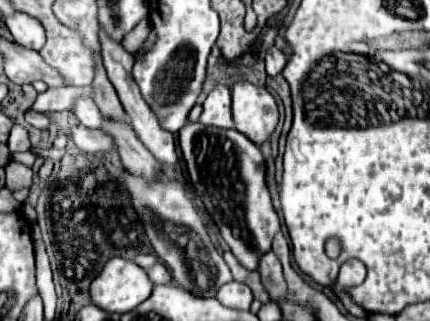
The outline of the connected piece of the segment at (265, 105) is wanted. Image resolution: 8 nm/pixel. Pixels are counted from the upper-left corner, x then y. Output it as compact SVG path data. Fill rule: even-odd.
M236 82L232 86L234 128L248 136L254 144L270 138L278 124L278 104L274 96L252 82Z

